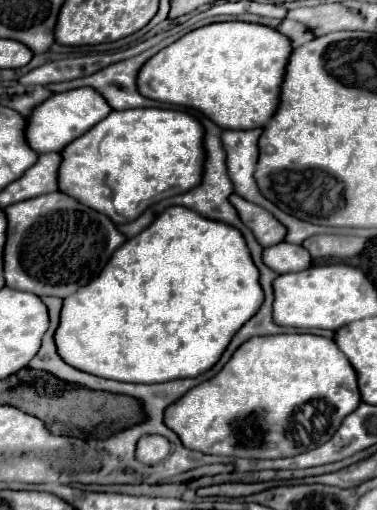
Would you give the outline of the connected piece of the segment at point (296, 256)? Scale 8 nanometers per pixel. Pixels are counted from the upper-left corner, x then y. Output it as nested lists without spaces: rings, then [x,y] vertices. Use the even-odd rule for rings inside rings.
[[[282,241],[278,245],[266,247],[262,251],[262,261],[276,273],[292,273],[296,269],[310,267],[310,253],[302,245]]]

